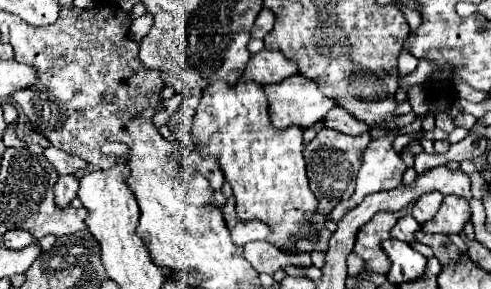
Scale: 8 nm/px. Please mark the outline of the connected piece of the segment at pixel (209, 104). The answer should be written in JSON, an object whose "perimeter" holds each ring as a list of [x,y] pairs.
{"perimeter":[[[236,81],[234,85],[230,83],[210,83],[204,93],[202,101],[196,109],[194,115],[194,125],[192,125],[192,135],[196,137],[198,143],[204,145],[204,153],[216,155],[220,161],[220,167],[224,171],[226,181],[234,189],[236,197],[236,213],[238,219],[260,219],[272,227],[272,237],[268,243],[276,245],[278,249],[286,253],[296,253],[292,239],[300,235],[310,235],[310,239],[316,239],[318,233],[312,233],[312,225],[306,223],[304,213],[306,211],[316,211],[318,199],[308,187],[308,177],[306,177],[306,163],[304,163],[304,139],[302,139],[302,129],[300,127],[288,127],[288,129],[276,129],[270,123],[270,113],[268,113],[268,99],[264,93],[264,85],[254,83],[254,81]]]}

